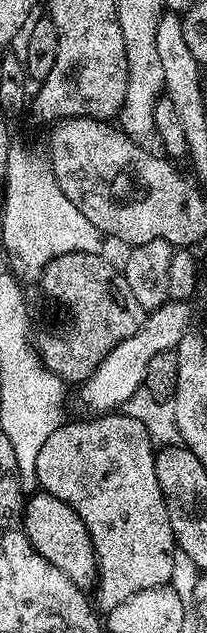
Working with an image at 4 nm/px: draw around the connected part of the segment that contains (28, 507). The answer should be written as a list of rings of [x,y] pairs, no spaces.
[[[44,490],[32,494],[26,500],[21,514],[23,529],[37,549],[37,553],[41,553],[45,561],[57,565],[57,569],[61,569],[61,573],[65,573],[65,577],[69,577],[69,581],[77,585],[77,589],[81,589],[84,593],[90,592],[90,587],[95,583],[95,574],[99,571],[98,565],[95,564],[97,552],[91,534],[87,532],[87,527],[79,514],[65,501],[53,497]]]

